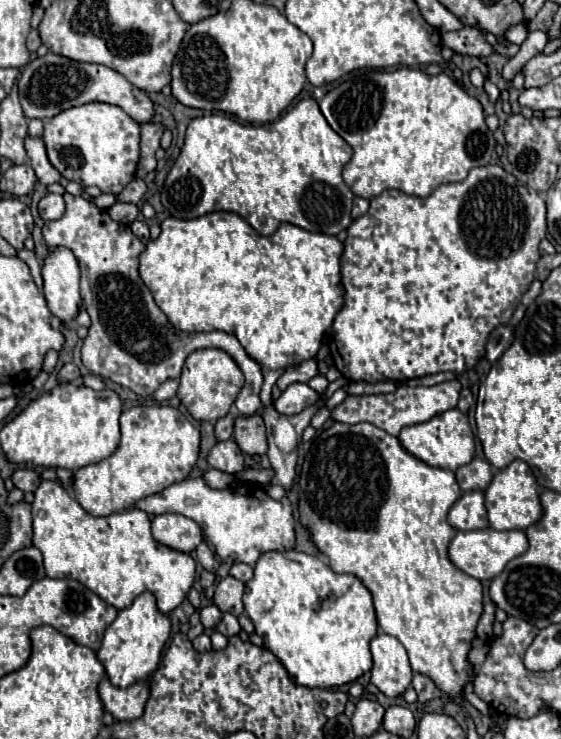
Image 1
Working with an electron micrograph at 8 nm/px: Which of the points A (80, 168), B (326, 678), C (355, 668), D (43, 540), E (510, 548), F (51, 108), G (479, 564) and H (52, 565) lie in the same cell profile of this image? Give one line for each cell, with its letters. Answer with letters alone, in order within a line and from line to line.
A
B C
D H
E G
F

